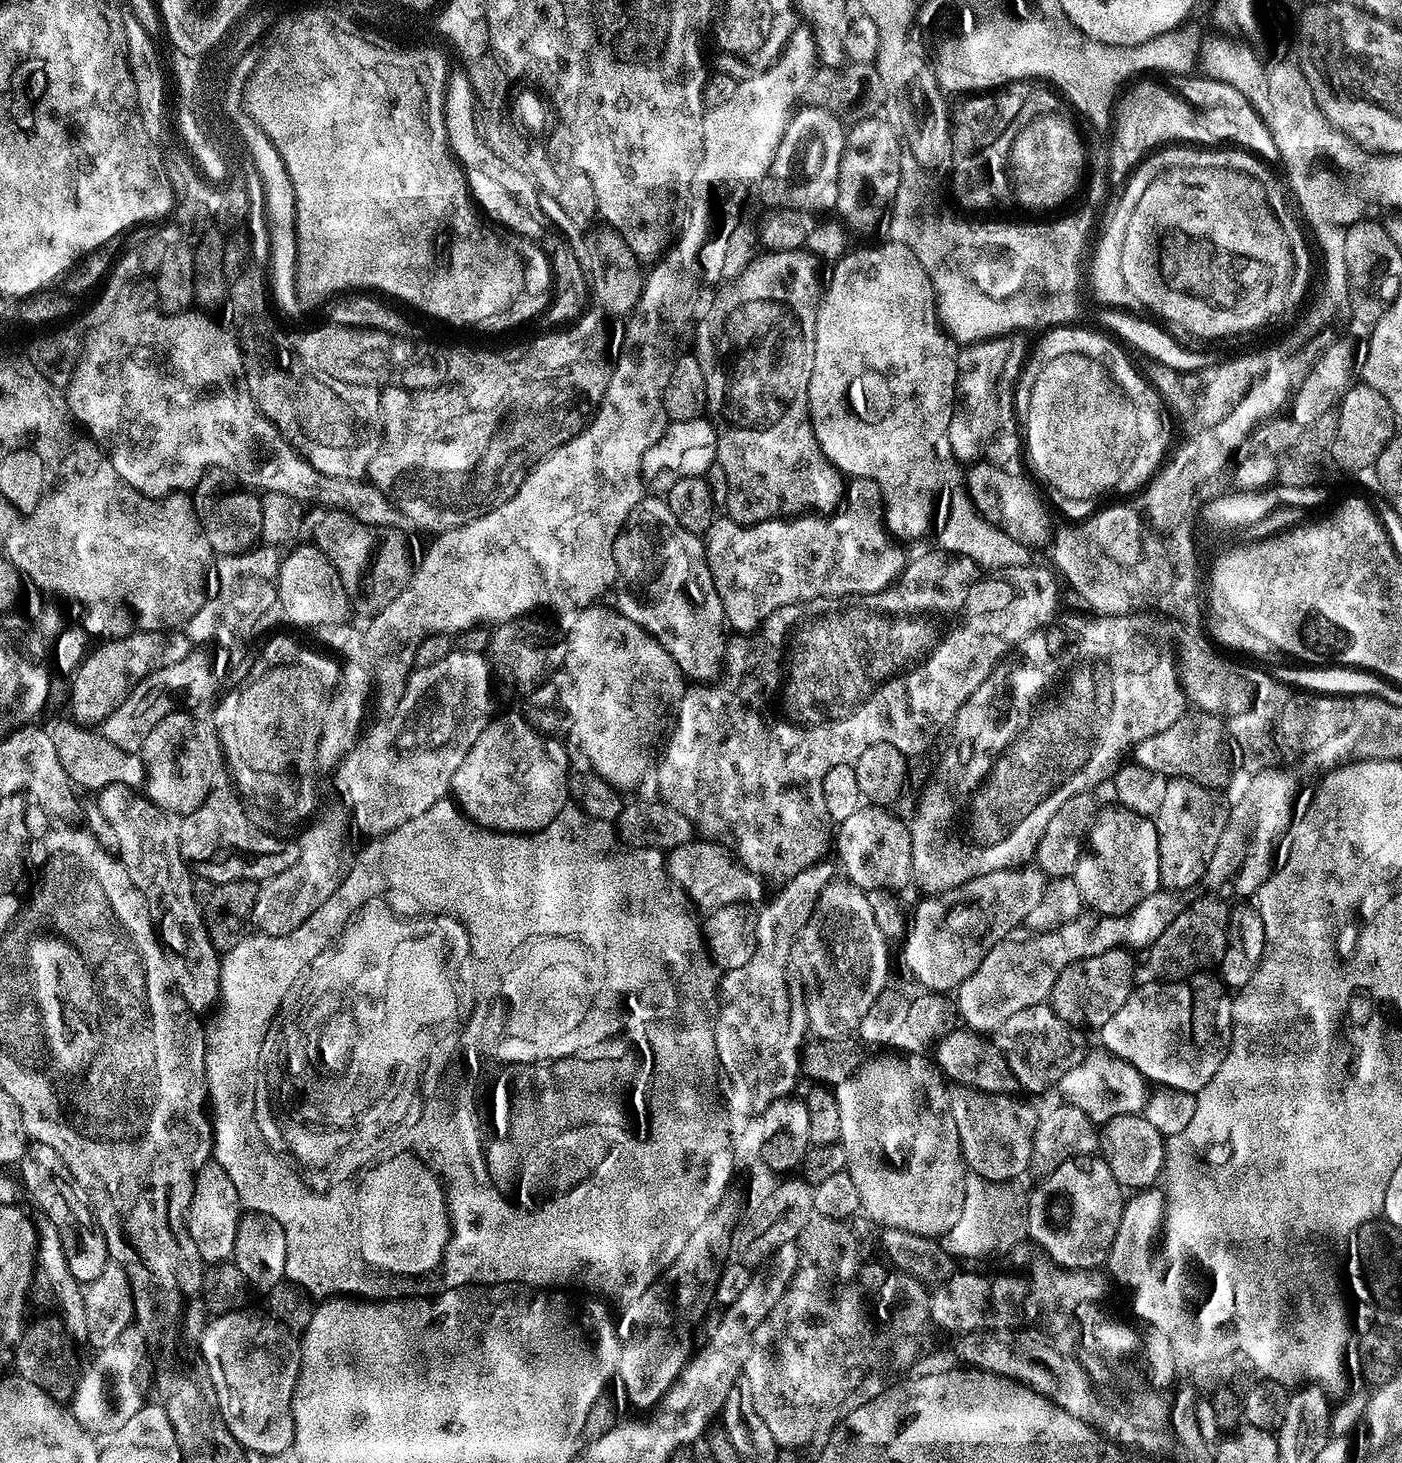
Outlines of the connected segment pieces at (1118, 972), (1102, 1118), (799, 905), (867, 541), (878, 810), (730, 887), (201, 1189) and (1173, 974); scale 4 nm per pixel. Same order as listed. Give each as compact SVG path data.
M1114 948L1106 950L1106 954L1094 954L1094 958L1079 960L1067 964L1058 974L1052 987L1050 1007L1056 1011L1058 1018L1071 1024L1073 1029L1098 1030L1126 1002L1131 994L1136 976L1136 964L1132 961L1133 953L1129 949Z
M1097 1050L1085 1051L1084 1056L1069 1072L1061 1078L1058 1092L1061 1092L1063 1103L1078 1106L1082 1114L1092 1119L1093 1124L1103 1126L1110 1118L1119 1116L1135 1116L1145 1111L1145 1103L1150 1092L1144 1089L1146 1081L1134 1066L1130 1066L1122 1058L1112 1056L1109 1052Z
M821 858L802 870L802 874L794 874L792 880L783 881L781 888L784 889L756 912L756 945L750 962L746 962L746 966L729 968L720 977L718 1000L724 1005L714 1016L716 1058L719 1071L728 1075L728 1104L740 1122L757 1117L771 1103L790 1097L788 1095L796 1088L796 1079L801 1079L800 1052L792 1037L788 955L798 930L806 918L810 918L822 890L833 883L835 876L832 875L838 872L837 865L829 860Z
M859 478L847 485L842 503L831 514L801 514L761 524L739 524L727 518L716 518L703 533L702 543L706 572L712 575L712 588L720 599L720 608L740 634L755 633L767 616L792 604L832 598L828 596L859 598L882 592L904 571L906 563L906 555L899 548L901 545L884 522L880 487L872 480Z
M862 806L850 814L850 818L839 821L837 828L840 829L834 832L835 859L842 872L848 875L845 877L857 888L896 894L899 888L913 883L912 834L906 824L887 816L883 810L880 806Z
M694 838L686 842L686 846L678 846L668 852L666 863L672 883L697 909L704 908L705 913L712 912L718 906L731 904L756 906L765 899L765 881L748 870L728 849L712 840Z
M209 1162L196 1171L196 1181L192 1197L188 1203L188 1233L194 1238L194 1246L198 1246L198 1254L205 1265L222 1264L231 1261L234 1250L234 1234L238 1234L238 1222L242 1215L242 1205L238 1198L238 1190L230 1182L222 1166Z
M1203 894L1197 900L1193 899L1158 934L1158 938L1146 950L1148 956L1148 968L1152 971L1151 979L1156 982L1169 980L1187 980L1189 976L1203 973L1215 965L1226 950L1228 941L1228 913L1229 905L1217 895Z

